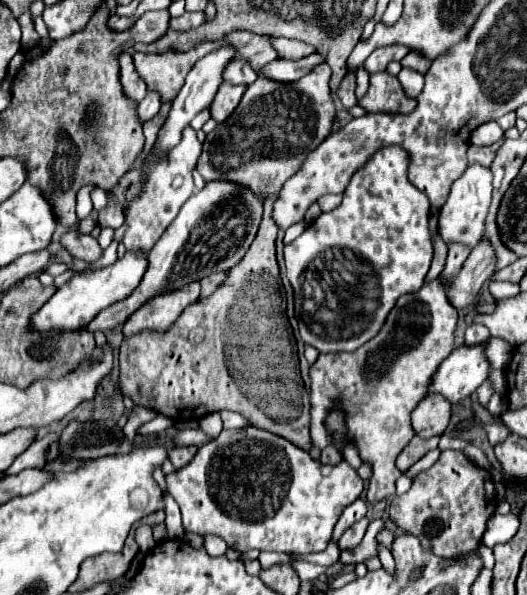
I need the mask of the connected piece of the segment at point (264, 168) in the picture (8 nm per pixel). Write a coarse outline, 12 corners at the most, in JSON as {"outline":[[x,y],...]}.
{"outline":[[331,68],[257,78],[207,134],[203,180],[277,194],[331,134]]}

